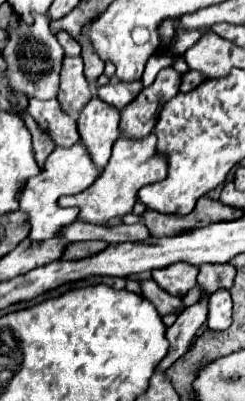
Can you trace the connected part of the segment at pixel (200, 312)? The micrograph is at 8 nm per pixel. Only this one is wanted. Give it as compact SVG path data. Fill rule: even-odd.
M201 293L201 299L191 305L191 307L185 307L177 321L167 329L167 339L171 343L171 349L167 353L167 357L163 359L163 363L159 365L159 369L167 369L171 367L181 355L187 353L195 333L199 331L199 327L207 321L207 295Z

